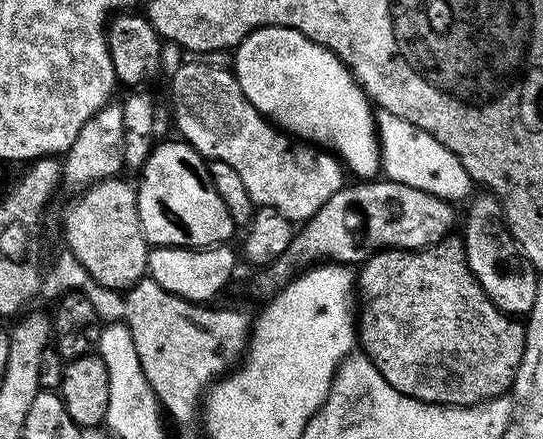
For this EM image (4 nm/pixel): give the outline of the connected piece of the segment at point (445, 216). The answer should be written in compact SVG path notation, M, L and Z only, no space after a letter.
M385 177L375 178L373 181L354 181L354 184L344 185L308 220L305 220L295 230L292 241L276 261L265 264L262 271L254 279L254 291L258 295L273 297L290 284L291 279L303 269L311 265L321 264L323 261L333 261L339 265L358 265L363 262L365 253L373 253L379 249L401 249L403 251L423 251L426 247L434 247L451 234L454 227L455 204L442 200L423 189L416 189L410 185L398 184Z

